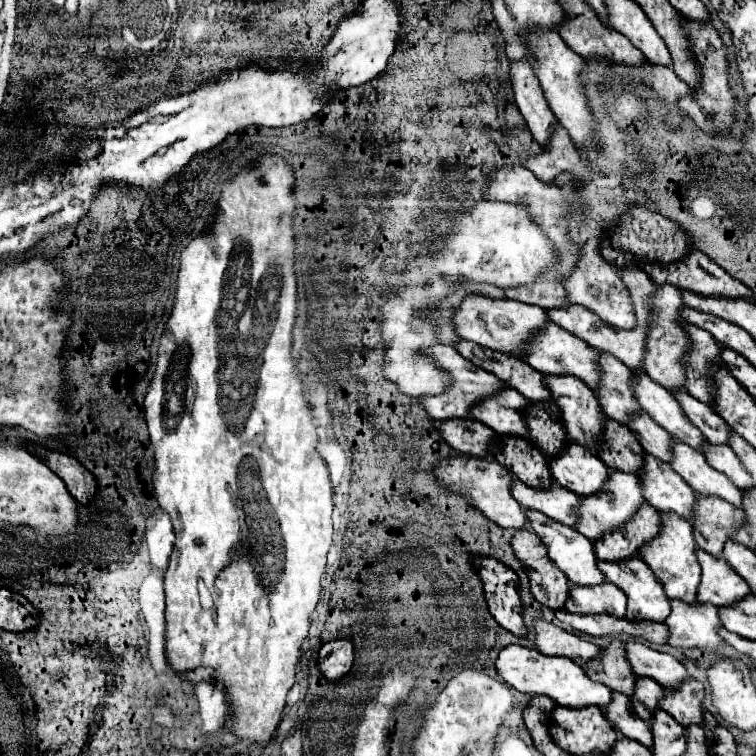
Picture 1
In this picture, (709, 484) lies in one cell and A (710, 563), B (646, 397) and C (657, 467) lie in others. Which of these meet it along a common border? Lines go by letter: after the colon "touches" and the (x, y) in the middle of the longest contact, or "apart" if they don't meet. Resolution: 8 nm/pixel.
A: apart
B: touches (688, 446)
C: touches (684, 479)

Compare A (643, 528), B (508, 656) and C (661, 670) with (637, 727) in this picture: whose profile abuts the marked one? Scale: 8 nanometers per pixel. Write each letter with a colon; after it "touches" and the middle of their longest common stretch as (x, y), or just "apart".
A: apart
B: touches (611, 702)
C: apart

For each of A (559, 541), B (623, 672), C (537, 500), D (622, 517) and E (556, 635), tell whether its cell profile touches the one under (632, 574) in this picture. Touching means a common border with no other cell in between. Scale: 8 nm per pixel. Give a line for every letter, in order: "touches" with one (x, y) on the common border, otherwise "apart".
A: touches (602, 571)
B: apart
C: apart
D: apart
E: apart

